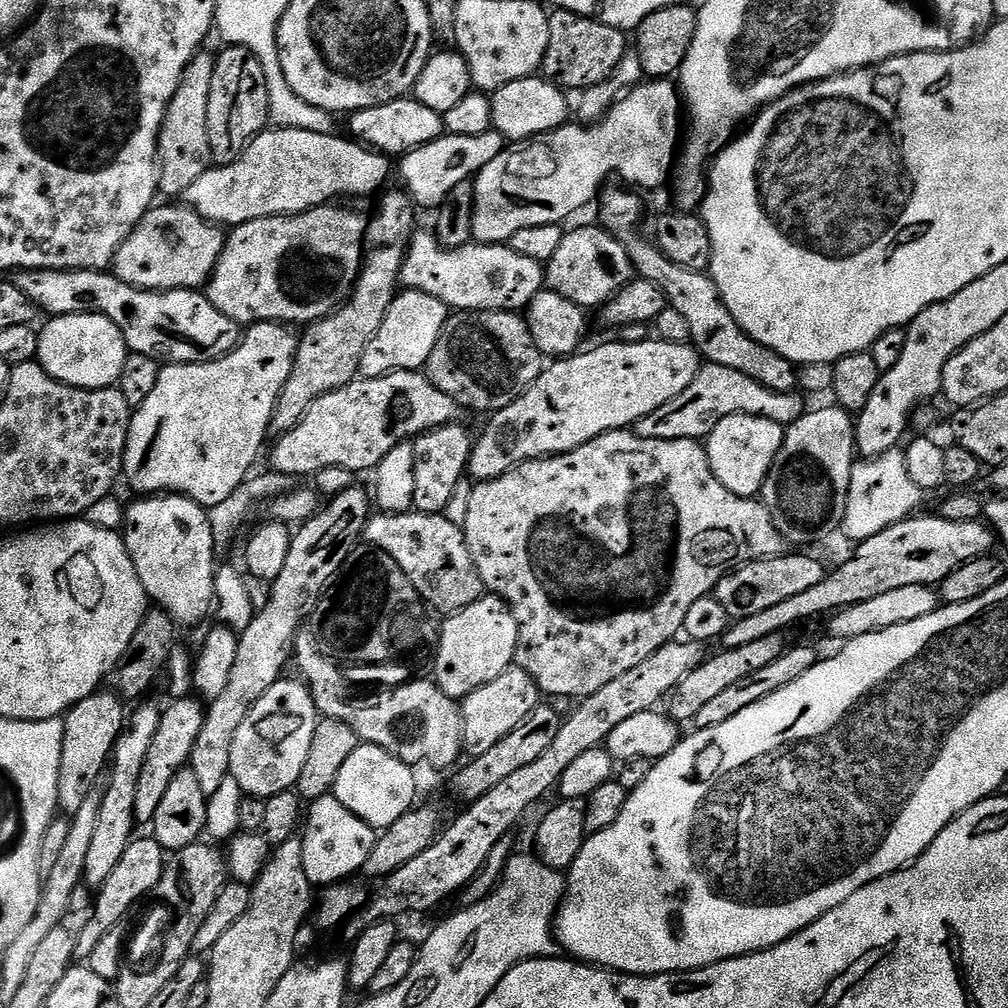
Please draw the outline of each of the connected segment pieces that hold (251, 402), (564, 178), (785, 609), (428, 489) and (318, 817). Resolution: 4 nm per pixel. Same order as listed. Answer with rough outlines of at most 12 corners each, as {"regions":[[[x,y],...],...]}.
{"regions":[[[279,322],[165,363],[123,479],[205,510],[250,476],[296,357]],[[671,79],[599,123],[509,143],[474,178],[472,235],[560,224],[607,176],[656,188],[681,140]],[[913,515],[811,590],[729,623],[719,647],[787,633],[993,551],[980,520]],[[438,426],[414,446],[413,509],[447,513],[473,433]],[[335,794],[311,801],[302,862],[314,886],[364,867],[377,829]]]}

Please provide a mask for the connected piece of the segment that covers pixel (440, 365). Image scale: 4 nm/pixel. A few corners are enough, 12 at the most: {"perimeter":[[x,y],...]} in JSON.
{"perimeter":[[520,312],[449,315],[428,381],[510,406],[546,367]]}

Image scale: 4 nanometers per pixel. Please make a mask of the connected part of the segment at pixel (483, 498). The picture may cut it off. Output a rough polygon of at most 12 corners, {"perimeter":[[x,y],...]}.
{"perimeter":[[607,432],[462,519],[515,667],[583,698],[783,556],[699,440]]}

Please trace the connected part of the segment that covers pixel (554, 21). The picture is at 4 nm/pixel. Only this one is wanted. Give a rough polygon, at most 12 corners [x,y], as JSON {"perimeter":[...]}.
{"perimeter":[[556,10],[542,76],[606,82],[630,50],[614,26]]}

